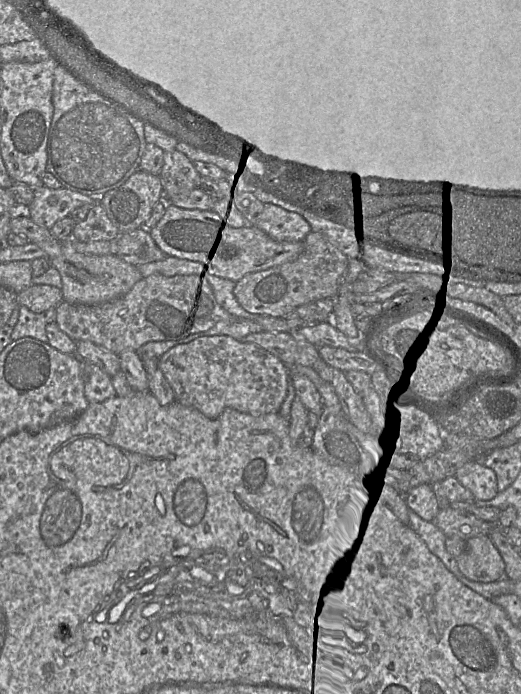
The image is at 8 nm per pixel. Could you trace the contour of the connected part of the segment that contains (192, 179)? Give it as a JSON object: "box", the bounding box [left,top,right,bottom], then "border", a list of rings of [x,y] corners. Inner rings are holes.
{"box":[159,150,200,203],"border":[[[176,150],[164,152],[159,174],[163,185],[162,201],[168,203],[171,198],[190,192],[198,185],[200,177],[193,162],[184,154]]]}

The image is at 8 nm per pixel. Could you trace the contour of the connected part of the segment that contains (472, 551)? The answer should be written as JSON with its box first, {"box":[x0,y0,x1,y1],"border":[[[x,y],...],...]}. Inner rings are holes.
{"box":[457,535,505,582],"border":[[[489,535],[472,537],[465,542],[464,552],[457,559],[460,573],[469,580],[493,582],[505,577],[505,564]]]}

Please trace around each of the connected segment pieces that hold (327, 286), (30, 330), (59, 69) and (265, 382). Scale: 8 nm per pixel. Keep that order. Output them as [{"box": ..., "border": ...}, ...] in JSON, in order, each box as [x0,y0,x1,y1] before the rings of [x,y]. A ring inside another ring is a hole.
[{"box":[234,231,348,317],"border":[[[311,231],[303,242],[304,250],[297,259],[249,273],[235,282],[234,296],[244,310],[254,315],[280,317],[309,302],[334,298],[341,291],[348,258],[321,233]]]},{"box":[12,306,56,343],"border":[[[19,306],[19,318],[12,331],[12,341],[24,337],[31,337],[41,342],[48,343],[46,326],[55,322],[56,308],[51,308],[43,313],[34,313],[25,306]]]},{"box":[46,66,147,202],"border":[[[57,66],[54,70],[52,103],[53,117],[47,142],[46,172],[51,173],[63,188],[99,202],[105,193],[118,188],[140,170],[140,158],[147,144],[142,123],[76,79],[62,66]]]},{"box":[158,335,288,419],"border":[[[213,335],[191,341],[158,358],[158,366],[171,385],[175,398],[210,419],[226,409],[253,416],[279,412],[286,398],[288,367],[260,346],[227,335]]]}]

